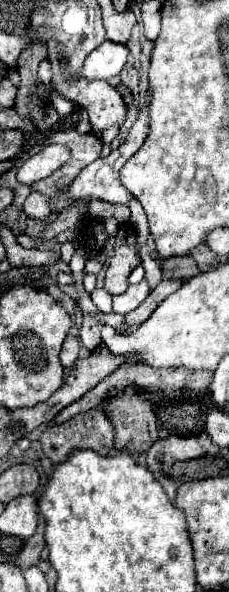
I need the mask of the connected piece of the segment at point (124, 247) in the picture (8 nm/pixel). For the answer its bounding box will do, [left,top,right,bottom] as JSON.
[104,227,140,295]

